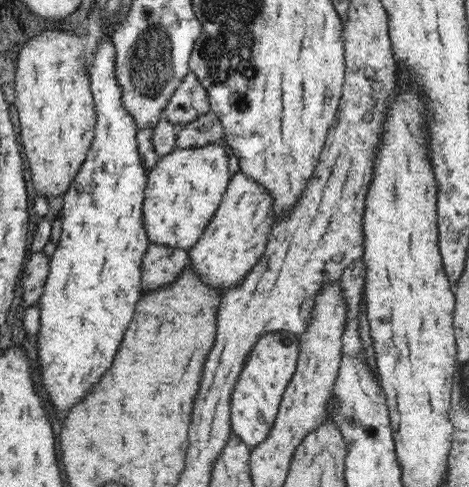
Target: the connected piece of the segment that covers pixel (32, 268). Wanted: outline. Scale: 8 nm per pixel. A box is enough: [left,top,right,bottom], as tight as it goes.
[21,250,49,308]

